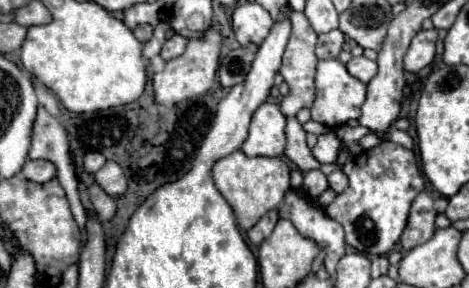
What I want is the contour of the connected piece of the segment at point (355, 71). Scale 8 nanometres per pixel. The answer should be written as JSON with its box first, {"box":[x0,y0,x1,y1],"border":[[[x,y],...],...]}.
{"box":[346,57,378,83],"border":[[[352,57],[348,63],[346,63],[346,69],[348,69],[348,73],[352,75],[352,77],[356,77],[358,81],[362,81],[362,83],[368,83],[374,75],[376,75],[376,71],[378,71],[378,65],[376,65],[376,61],[370,61],[370,59],[366,59],[366,57]]]}

